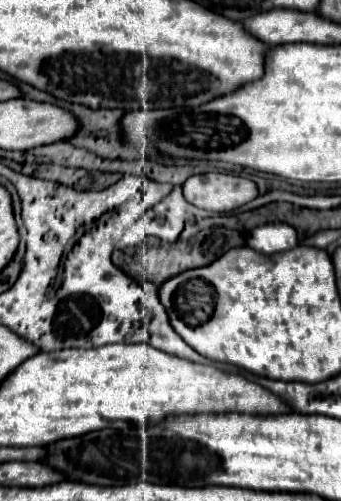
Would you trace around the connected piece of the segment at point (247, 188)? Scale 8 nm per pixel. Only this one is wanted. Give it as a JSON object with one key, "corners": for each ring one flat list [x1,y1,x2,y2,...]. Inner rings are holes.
{"corners":[[227,173,193,175,183,183,183,195,195,207,225,213,257,197,257,183]]}

